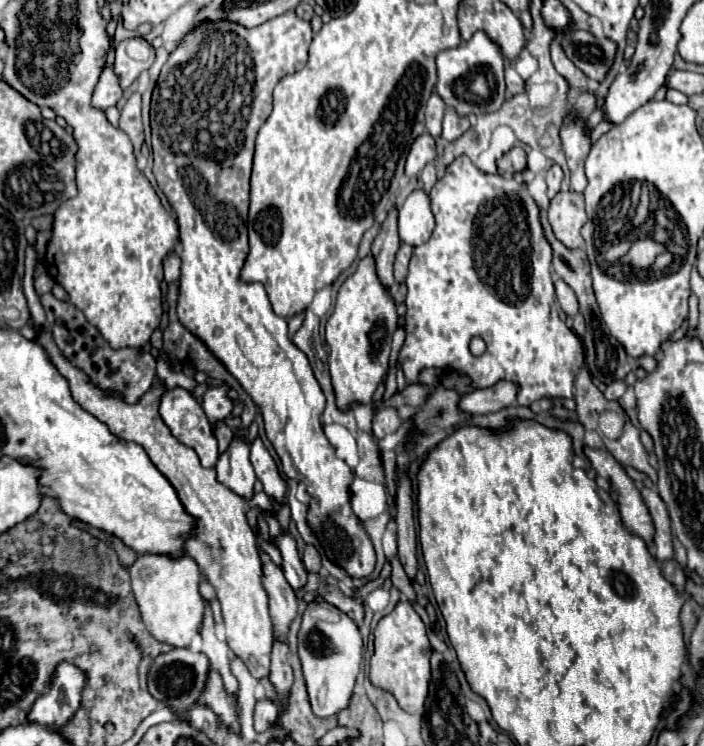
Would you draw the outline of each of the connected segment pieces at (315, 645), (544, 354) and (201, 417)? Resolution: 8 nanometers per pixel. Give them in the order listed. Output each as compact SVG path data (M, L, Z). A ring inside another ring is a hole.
M328 602L308 604L302 616L302 628L298 632L298 656L302 662L302 674L306 680L306 690L314 716L328 718L348 708L354 682L362 664L362 638L358 626L344 612Z
M466 156L456 158L448 168L446 176L436 182L436 186L430 192L430 202L432 202L432 212L436 218L436 228L430 236L430 240L422 246L416 246L412 252L410 260L410 270L406 278L408 286L408 296L406 296L406 342L400 350L400 362L404 368L404 376L408 384L418 384L420 372L424 368L440 368L440 370L452 370L460 376L470 378L472 388L488 388L494 386L500 380L510 380L518 386L518 406L530 406L536 400L550 398L550 400L568 400L572 398L572 388L574 388L574 366L576 362L584 360L582 352L582 342L580 338L558 318L556 310L556 294L554 294L554 284L550 278L550 264L552 264L552 248L544 238L542 226L538 222L538 206L528 194L528 188L524 184L514 182L512 178L504 178L500 174L484 174L480 172ZM472 336L482 336L486 342L486 354L482 356L472 356L468 350L468 344Z
M170 388L164 390L162 398L160 398L160 416L164 420L164 424L170 428L172 436L178 438L182 444L190 446L192 450L196 450L200 462L204 468L214 468L216 460L218 460L218 446L216 446L216 438L212 434L212 426L202 410L202 406L192 398L192 394L184 388Z

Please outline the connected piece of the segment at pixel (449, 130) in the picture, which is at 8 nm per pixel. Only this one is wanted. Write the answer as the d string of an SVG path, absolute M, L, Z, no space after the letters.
M446 110L446 116L444 116L444 132L442 132L442 138L446 138L448 142L454 142L458 136L462 136L466 130L470 128L470 122L468 118L464 116L458 116L454 110Z

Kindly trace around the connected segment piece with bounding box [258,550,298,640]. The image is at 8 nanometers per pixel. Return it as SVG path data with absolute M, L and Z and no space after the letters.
M260 550L258 554L262 562L262 574L264 574L262 584L270 598L270 616L272 616L274 632L278 634L280 640L286 640L288 626L298 612L298 598L294 590L286 584L282 570L272 562L270 554L266 554L264 550Z

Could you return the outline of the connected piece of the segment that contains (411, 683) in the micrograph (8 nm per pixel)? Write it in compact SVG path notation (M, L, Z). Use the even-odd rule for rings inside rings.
M400 600L374 630L374 654L370 660L372 684L392 692L406 712L422 712L430 684L430 652L432 646L420 614L408 600Z

